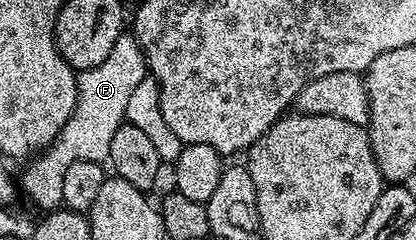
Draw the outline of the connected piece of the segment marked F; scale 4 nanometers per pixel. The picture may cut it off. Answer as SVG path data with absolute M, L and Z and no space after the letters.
M124 32L119 35L117 42L114 43L113 50L110 51L109 57L101 62L100 66L91 67L76 75L78 82L79 98L74 106L74 112L66 120L60 135L51 143L50 147L44 149L39 155L34 157L27 165L27 170L20 177L20 185L29 199L33 200L43 211L54 211L62 205L62 179L65 172L77 161L97 161L102 163L107 160L109 144L113 140L114 134L125 122L129 99L133 96L133 91L137 86L148 77L147 60L144 58L144 52L140 44L135 40L132 33Z

